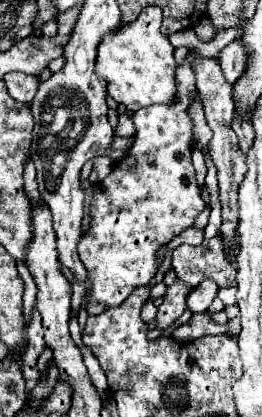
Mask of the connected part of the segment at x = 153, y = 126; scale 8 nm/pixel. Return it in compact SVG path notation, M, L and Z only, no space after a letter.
M188 60L176 68L176 80L178 100L174 100L174 104L140 108L132 114L136 142L128 156L118 162L94 190L90 228L78 244L80 260L92 282L88 292L90 302L112 308L122 304L134 288L146 286L156 274L156 250L190 228L194 218L204 210L190 160L192 122L186 110L196 90L196 80Z

